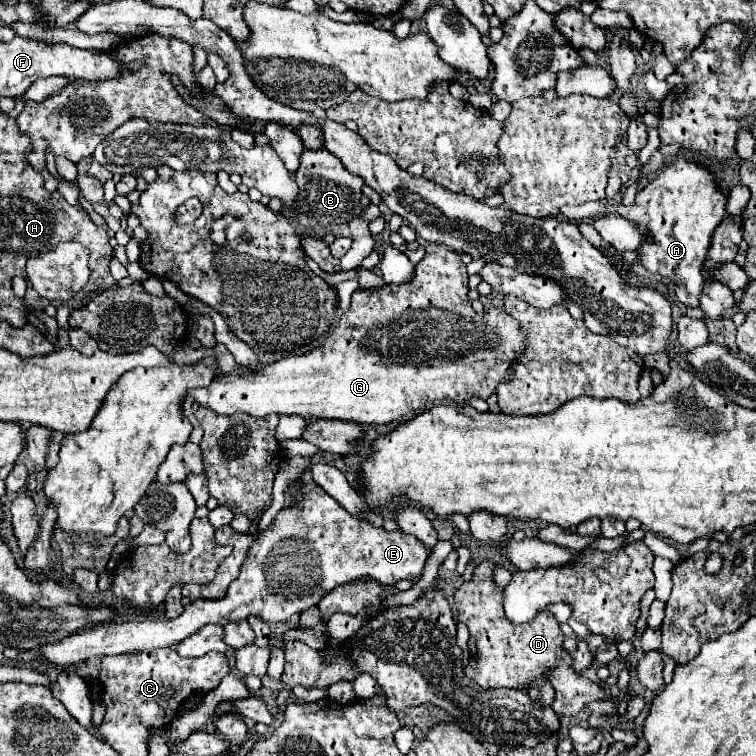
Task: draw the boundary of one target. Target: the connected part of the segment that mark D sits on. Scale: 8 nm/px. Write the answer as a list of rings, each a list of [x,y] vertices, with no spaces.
[[[481,562],[473,570],[473,578],[463,582],[455,592],[457,618],[469,628],[469,652],[471,660],[465,668],[465,676],[477,682],[485,690],[493,688],[513,688],[529,690],[537,680],[547,678],[555,688],[555,700],[551,708],[557,716],[575,716],[581,708],[593,700],[605,700],[605,690],[599,684],[593,684],[587,676],[579,674],[571,666],[571,654],[563,648],[563,632],[559,622],[548,611],[543,610],[537,616],[517,626],[505,620],[503,608],[503,589],[493,582],[495,562]]]

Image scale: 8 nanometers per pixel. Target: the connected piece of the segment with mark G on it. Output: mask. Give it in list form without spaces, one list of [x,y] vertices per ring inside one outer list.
[[[429,244],[425,248],[425,256],[423,260],[419,260],[419,264],[415,266],[415,274],[409,282],[405,284],[385,284],[383,288],[377,288],[377,290],[355,290],[353,292],[353,298],[351,298],[351,306],[349,306],[349,312],[341,316],[341,322],[339,326],[335,326],[327,340],[315,348],[313,352],[305,354],[305,356],[287,356],[283,360],[277,360],[277,362],[271,362],[271,364],[263,364],[259,368],[245,368],[245,366],[237,366],[237,370],[229,372],[229,374],[221,374],[219,370],[219,362],[217,358],[203,358],[199,360],[197,364],[203,364],[203,366],[209,366],[215,370],[215,378],[209,386],[205,388],[193,388],[189,390],[183,398],[193,398],[195,402],[199,402],[201,406],[217,412],[217,414],[223,414],[223,416],[229,416],[229,414],[235,414],[235,412],[245,412],[249,416],[267,416],[267,414],[289,414],[289,416],[301,416],[301,418],[337,418],[337,420],[347,420],[347,422],[355,422],[355,424],[389,424],[389,422],[399,422],[403,418],[409,418],[413,414],[417,414],[415,410],[421,410],[425,406],[433,406],[433,404],[465,404],[471,396],[479,396],[479,398],[489,398],[495,388],[497,388],[497,382],[509,378],[509,362],[513,358],[517,358],[521,352],[523,352],[523,334],[519,334],[519,322],[515,322],[515,318],[507,316],[505,314],[505,326],[489,326],[479,314],[473,312],[471,308],[471,302],[467,298],[467,270],[461,262],[461,256],[453,250],[449,250],[447,246],[441,246],[441,244]]]

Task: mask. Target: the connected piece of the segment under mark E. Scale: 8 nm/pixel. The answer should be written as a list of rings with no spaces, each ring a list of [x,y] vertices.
[[[313,480],[303,482],[301,488],[303,500],[285,506],[275,516],[273,524],[253,542],[239,578],[229,586],[227,598],[195,600],[175,620],[135,620],[87,628],[57,644],[43,646],[39,652],[49,662],[69,666],[97,656],[157,650],[179,644],[205,624],[225,626],[227,622],[247,620],[249,616],[257,616],[269,624],[285,622],[293,614],[301,614],[303,610],[317,606],[317,602],[335,586],[363,576],[371,576],[383,584],[419,580],[429,550],[417,538],[399,530],[387,532],[385,528],[375,528],[373,524],[355,518]]]

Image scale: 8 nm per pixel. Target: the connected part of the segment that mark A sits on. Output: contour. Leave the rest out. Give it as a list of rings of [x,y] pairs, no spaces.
[[[673,158],[667,168],[651,174],[645,188],[637,192],[631,208],[617,208],[617,212],[629,222],[635,222],[635,226],[647,228],[649,236],[637,250],[639,258],[651,274],[673,280],[675,296],[685,306],[699,304],[699,294],[705,284],[701,266],[707,258],[713,232],[725,218],[725,202],[725,194],[719,192],[713,176],[705,168],[683,158]]]

